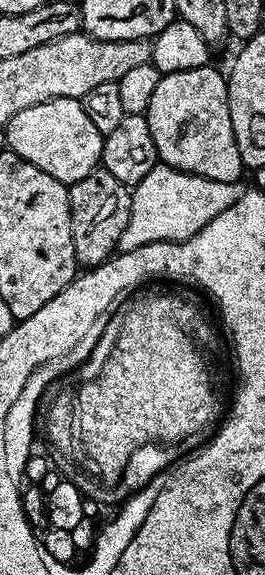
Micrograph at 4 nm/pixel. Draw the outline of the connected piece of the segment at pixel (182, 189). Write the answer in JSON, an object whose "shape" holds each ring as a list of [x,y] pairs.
{"shape":[[[159,165],[144,177],[144,181],[133,184],[130,200],[130,220],[128,229],[124,229],[124,237],[120,237],[119,248],[131,251],[145,243],[168,241],[183,243],[191,239],[212,217],[224,213],[228,205],[232,205],[242,196],[244,190],[241,182],[212,181],[208,177],[190,175],[186,171],[178,171],[175,167]]]}

